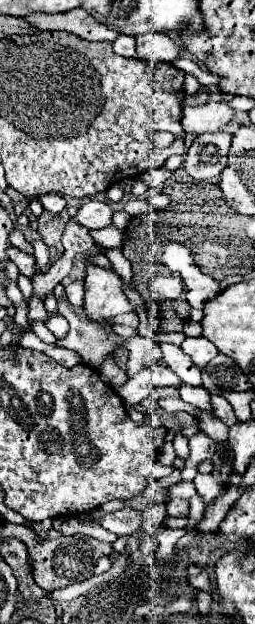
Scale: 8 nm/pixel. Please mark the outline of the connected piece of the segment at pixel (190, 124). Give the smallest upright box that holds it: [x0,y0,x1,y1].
[181,102,235,134]

